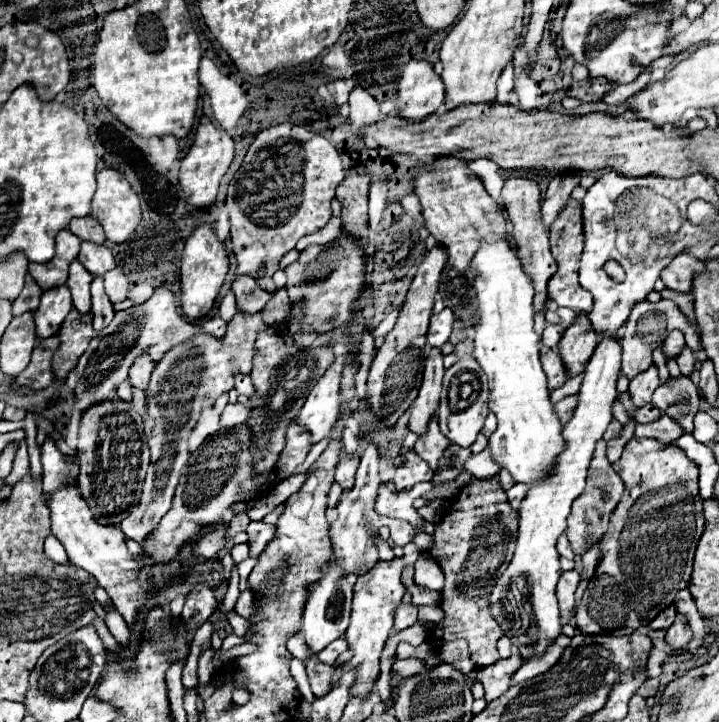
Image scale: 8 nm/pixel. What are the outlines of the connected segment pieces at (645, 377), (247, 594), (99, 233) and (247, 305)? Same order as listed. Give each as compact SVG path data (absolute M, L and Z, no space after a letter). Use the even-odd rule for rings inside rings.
M651 366L647 372L637 374L631 384L629 384L629 396L633 400L635 408L643 408L645 404L651 402L651 394L659 386L659 376L657 376L657 366Z
M247 588L245 592L239 594L239 598L235 602L235 612L239 616L243 616L243 618L249 618L253 614L253 610L255 610L255 606L253 606L253 592Z
M91 216L85 218L73 218L69 224L69 230L79 238L79 240L89 240L95 244L103 244L107 238L103 234L103 228L99 226L99 222Z
M237 278L233 282L233 294L237 298L237 308L243 310L243 314L255 314L259 312L271 298L271 294L263 292L253 278Z

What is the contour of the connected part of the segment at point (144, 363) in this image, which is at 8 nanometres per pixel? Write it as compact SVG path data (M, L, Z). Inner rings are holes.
M147 354L139 356L139 358L135 360L135 364L131 366L131 370L129 370L129 382L131 382L131 386L135 386L135 388L139 388L139 390L145 390L147 384L149 384L151 372L153 372L153 362L151 362L151 358L149 358Z

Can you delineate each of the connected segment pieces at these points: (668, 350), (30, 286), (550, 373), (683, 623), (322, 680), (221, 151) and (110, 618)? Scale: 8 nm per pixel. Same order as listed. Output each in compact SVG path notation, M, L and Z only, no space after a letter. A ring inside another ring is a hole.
M673 330L667 338L665 338L665 342L663 342L663 354L667 356L667 358L677 358L679 354L681 354L681 350L685 348L685 338L683 338L683 332L681 330Z
M27 274L25 278L25 288L19 294L19 298L13 302L13 314L21 316L25 312L35 312L35 308L39 306L39 298L41 298L43 290L39 288L39 284Z
M541 346L541 366L545 370L545 376L547 376L547 382L549 382L549 390L555 390L555 388L565 384L567 372L565 372L561 356L555 350L551 350L547 346Z
M677 614L673 626L667 630L667 642L673 646L673 648L683 648L687 646L691 640L691 628L689 628L689 622L683 614Z
M307 662L307 672L311 672L311 688L313 688L315 696L327 694L329 692L329 680L331 680L335 668L329 664L321 664L321 662L315 662L309 666L309 662Z
M201 118L201 124L195 132L195 142L193 142L191 150L187 152L187 156L181 160L181 172L179 172L179 184L183 188L187 204L191 204L195 208L207 208L207 206L215 204L221 178L225 176L227 168L231 166L233 156L235 156L233 138L219 126L211 124L207 118Z
M115 608L109 610L109 612L105 612L105 616L107 616L107 628L109 628L109 632L115 636L115 640L121 646L127 648L129 642L131 642L131 634L129 634L129 628L127 628L123 616L119 616L119 612Z

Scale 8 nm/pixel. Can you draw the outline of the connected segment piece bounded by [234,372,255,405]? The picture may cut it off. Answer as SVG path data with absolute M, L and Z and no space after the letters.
M238 372L235 374L234 379L235 379L235 389L240 395L245 395L248 397L247 404L250 405L251 396L255 392L255 388L252 385L250 376Z

